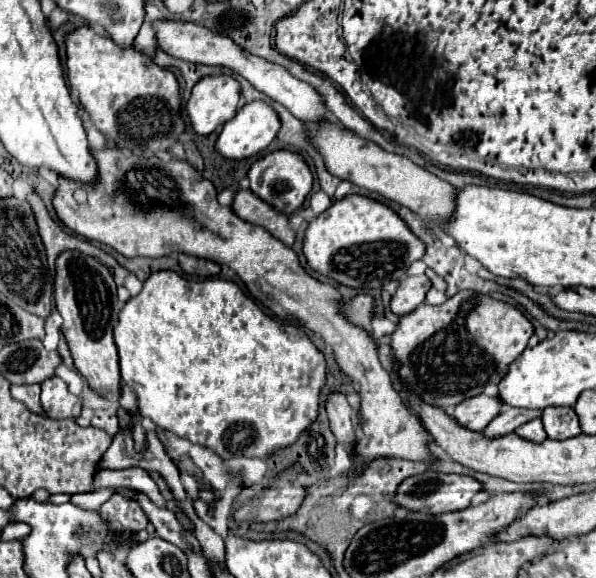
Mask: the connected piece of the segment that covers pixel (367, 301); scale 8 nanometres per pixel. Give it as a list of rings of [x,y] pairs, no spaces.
[[[356,295],[352,301],[344,303],[344,315],[358,327],[364,327],[366,331],[370,331],[372,307],[374,307],[374,303],[372,303],[370,295]]]

